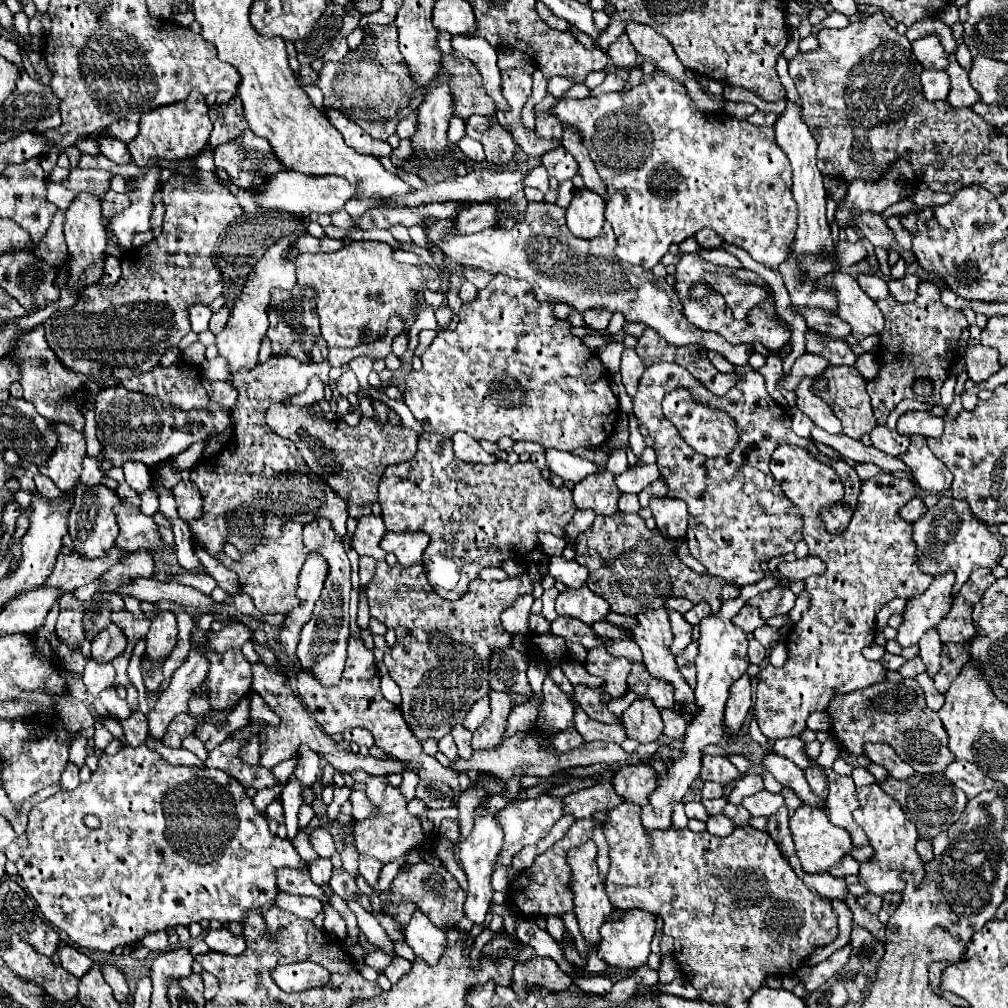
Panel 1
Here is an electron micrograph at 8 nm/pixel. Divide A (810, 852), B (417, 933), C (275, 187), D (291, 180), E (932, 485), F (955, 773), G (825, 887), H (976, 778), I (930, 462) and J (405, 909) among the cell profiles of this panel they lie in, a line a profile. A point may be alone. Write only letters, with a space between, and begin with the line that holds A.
A
B
C D
E I
F H
G
J

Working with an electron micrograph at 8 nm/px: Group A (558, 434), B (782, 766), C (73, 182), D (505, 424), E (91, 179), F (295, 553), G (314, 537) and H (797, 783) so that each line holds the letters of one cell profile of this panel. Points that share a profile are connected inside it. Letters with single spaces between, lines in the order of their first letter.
A D
B H
C E
F
G

